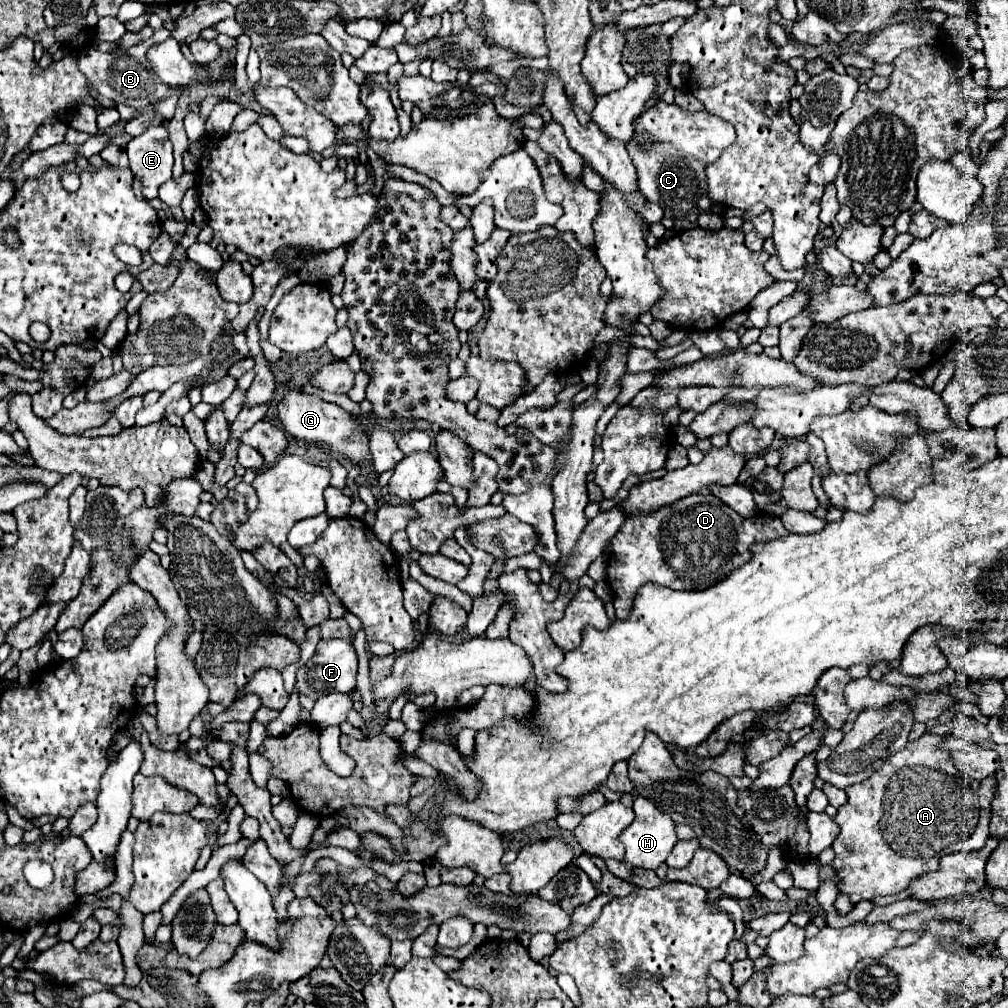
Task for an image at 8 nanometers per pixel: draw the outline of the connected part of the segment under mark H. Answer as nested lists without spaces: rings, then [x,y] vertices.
[[[642,797],[634,799],[634,813],[636,813],[634,823],[620,833],[620,841],[626,847],[624,861],[630,863],[630,865],[634,865],[634,867],[656,869],[660,863],[666,861],[666,857],[670,855],[672,847],[678,841],[678,837],[674,833],[674,821],[670,819],[670,815],[662,813],[660,809],[656,809],[654,805],[650,805],[650,801],[646,801]]]

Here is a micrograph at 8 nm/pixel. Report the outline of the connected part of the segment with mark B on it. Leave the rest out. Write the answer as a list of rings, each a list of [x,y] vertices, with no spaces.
[[[160,29],[156,31],[148,41],[144,43],[138,43],[126,51],[118,49],[116,53],[102,53],[102,51],[96,51],[96,49],[88,49],[80,59],[78,59],[78,69],[84,73],[84,77],[88,79],[88,83],[94,87],[94,91],[102,97],[108,97],[112,99],[114,103],[124,103],[124,105],[132,105],[136,109],[142,109],[142,107],[148,107],[148,105],[154,105],[156,101],[160,101],[166,91],[168,91],[168,85],[162,85],[162,81],[156,77],[156,73],[152,71],[148,59],[146,59],[146,53],[152,45],[156,43],[162,43],[170,37],[172,31],[168,29]]]

